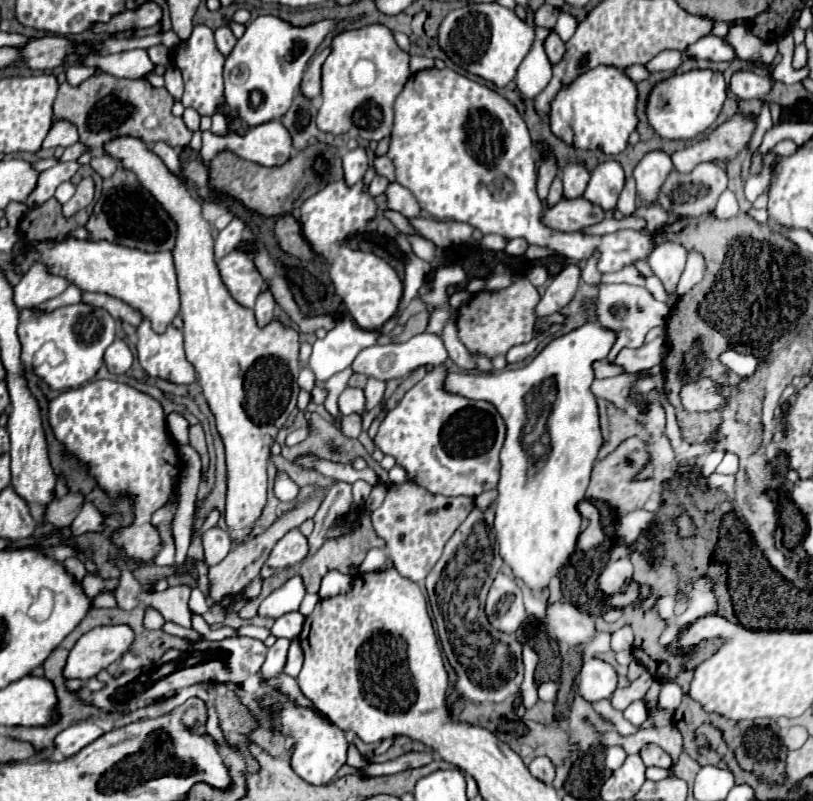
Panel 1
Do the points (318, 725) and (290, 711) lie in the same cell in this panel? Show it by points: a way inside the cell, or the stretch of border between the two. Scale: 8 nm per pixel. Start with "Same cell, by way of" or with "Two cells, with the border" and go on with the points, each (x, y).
Same cell, by way of (307, 723)

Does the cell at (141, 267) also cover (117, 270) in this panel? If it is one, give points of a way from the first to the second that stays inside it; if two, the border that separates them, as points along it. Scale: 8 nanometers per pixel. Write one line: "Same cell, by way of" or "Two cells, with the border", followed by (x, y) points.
Same cell, by way of (129, 270)

